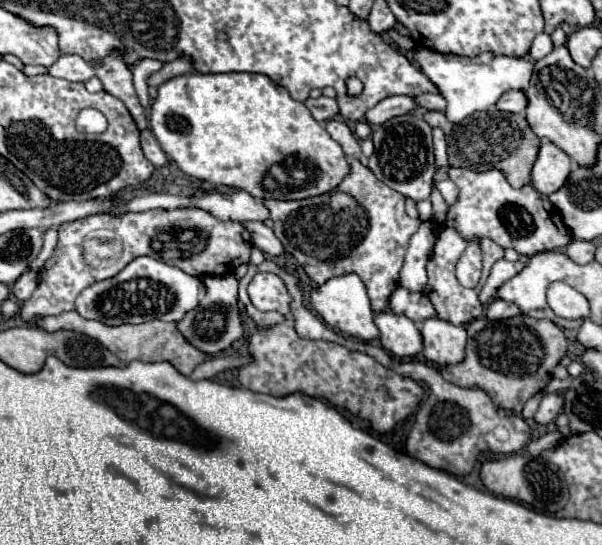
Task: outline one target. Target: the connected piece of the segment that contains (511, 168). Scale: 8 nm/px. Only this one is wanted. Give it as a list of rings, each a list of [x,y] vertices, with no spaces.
[[[497,109],[477,111],[469,115],[463,123],[451,123],[445,119],[441,111],[427,111],[423,117],[431,127],[443,129],[449,147],[449,163],[451,167],[463,167],[469,171],[489,171],[499,169],[505,173],[507,181],[519,189],[527,185],[533,161],[537,159],[539,137],[529,129],[523,113],[501,113]]]

